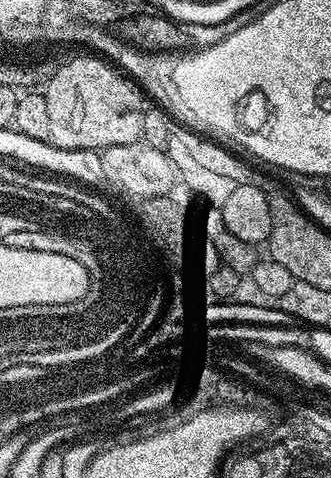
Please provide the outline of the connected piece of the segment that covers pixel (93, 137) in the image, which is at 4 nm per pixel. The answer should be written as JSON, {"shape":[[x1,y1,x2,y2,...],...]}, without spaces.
{"shape":[[91,55,76,56,47,77,42,93,50,117,51,143,60,148,103,150,139,141,146,107,141,89,119,67]]}

